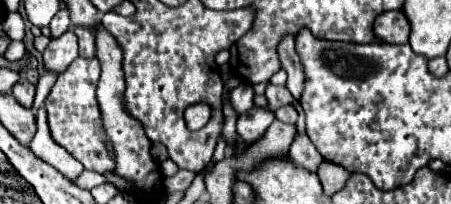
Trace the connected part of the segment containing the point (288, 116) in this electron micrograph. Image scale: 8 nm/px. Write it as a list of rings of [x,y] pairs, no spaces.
[[[286,104],[286,106],[278,108],[274,114],[280,122],[286,122],[286,124],[296,124],[296,120],[298,120],[298,110],[292,104]]]

